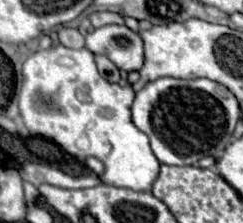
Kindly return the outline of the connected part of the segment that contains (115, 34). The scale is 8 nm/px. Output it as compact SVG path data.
M105 25L85 37L85 47L93 53L107 55L119 69L139 71L143 67L143 39L127 25Z

